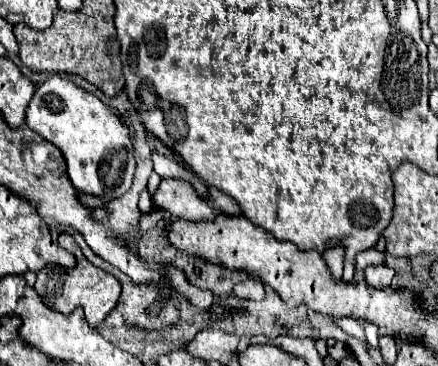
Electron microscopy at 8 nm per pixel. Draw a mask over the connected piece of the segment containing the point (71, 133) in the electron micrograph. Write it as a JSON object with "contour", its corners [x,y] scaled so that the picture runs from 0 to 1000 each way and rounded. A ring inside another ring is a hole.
{"contour":[[[114,210],[78,254],[59,298],[59,342],[146,413],[160,495],[178,522],[256,549],[301,511],[311,440],[292,347],[274,309],[237,287],[219,260],[155,216]]]}

